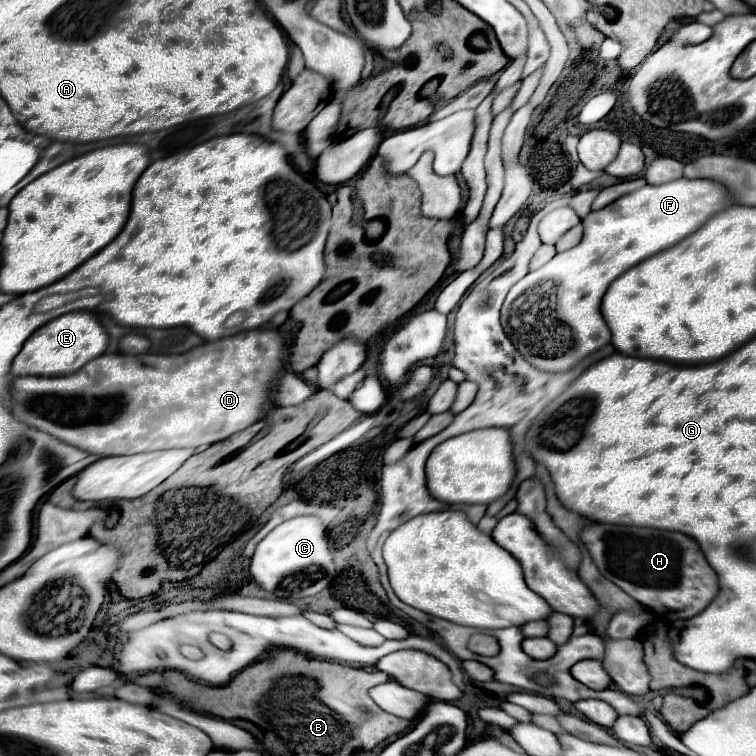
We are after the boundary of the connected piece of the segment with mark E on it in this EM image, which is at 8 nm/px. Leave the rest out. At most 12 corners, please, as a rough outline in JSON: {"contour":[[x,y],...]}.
{"contour":[[87,310],[47,322],[13,360],[13,376],[67,376],[105,354]]}

